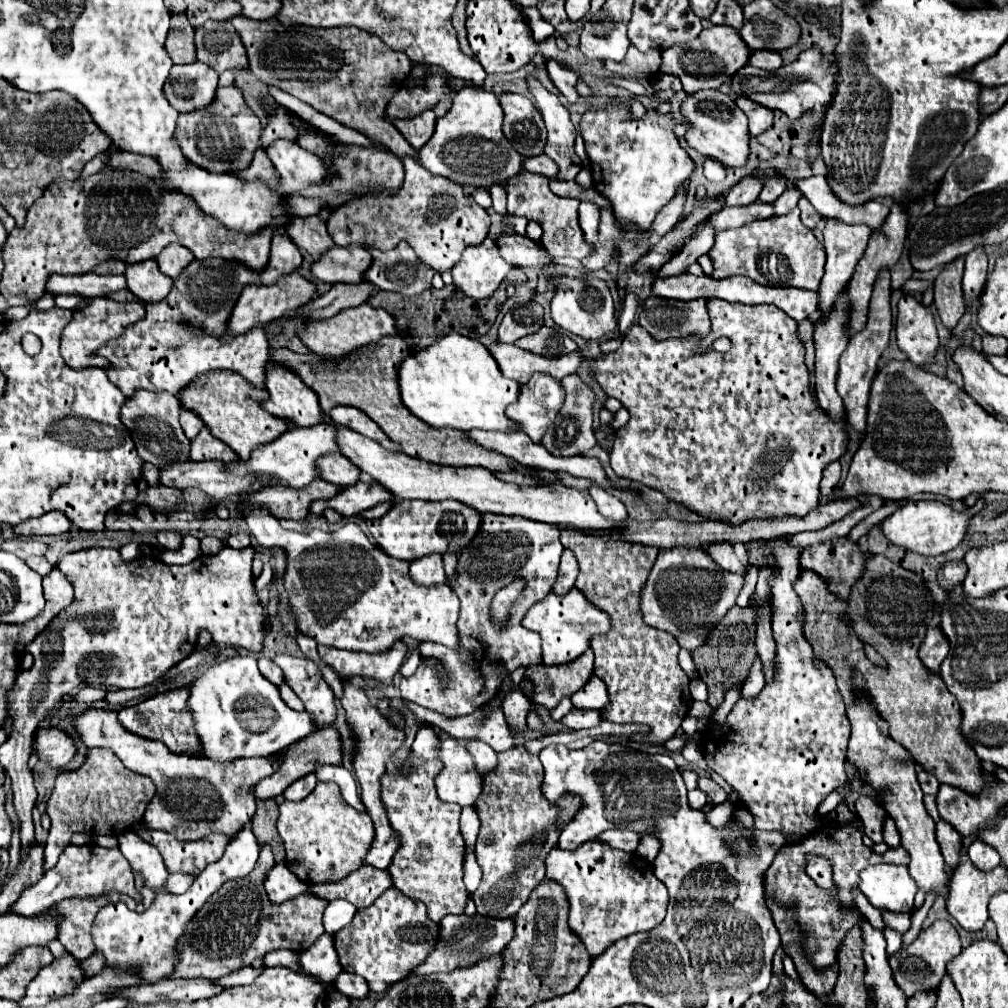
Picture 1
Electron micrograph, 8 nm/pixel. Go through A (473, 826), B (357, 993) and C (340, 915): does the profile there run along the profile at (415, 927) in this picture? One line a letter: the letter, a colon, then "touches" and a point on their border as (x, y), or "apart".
A: apart
B: touches (359, 976)
C: touches (347, 925)

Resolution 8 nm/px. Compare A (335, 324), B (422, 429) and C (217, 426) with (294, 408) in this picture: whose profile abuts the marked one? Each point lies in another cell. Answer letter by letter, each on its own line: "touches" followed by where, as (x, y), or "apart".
A: apart
B: touches (304, 383)
C: touches (270, 412)

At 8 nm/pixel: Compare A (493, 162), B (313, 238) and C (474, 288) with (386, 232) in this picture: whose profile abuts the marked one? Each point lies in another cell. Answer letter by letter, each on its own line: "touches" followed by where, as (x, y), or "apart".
A: touches (440, 175)
B: touches (329, 232)
C: touches (465, 249)

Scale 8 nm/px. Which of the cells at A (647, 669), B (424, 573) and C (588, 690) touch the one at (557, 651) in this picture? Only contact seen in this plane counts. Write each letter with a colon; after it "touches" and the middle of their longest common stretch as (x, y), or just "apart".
A: touches (599, 608)
B: apart
C: apart

